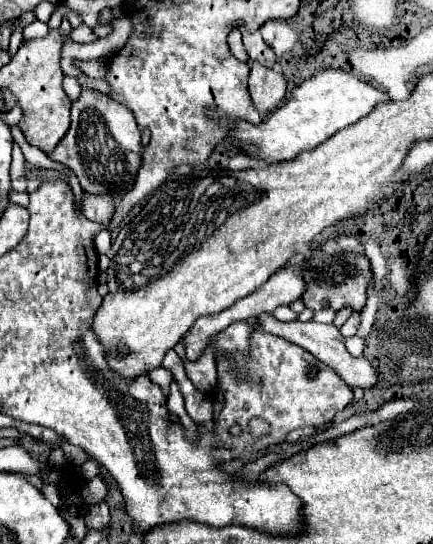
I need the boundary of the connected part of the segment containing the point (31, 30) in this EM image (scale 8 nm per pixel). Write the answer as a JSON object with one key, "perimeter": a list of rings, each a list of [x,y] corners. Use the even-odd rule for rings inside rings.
{"perimeter":[[[36,20],[36,22],[32,22],[32,24],[28,24],[28,26],[24,28],[24,42],[30,42],[30,40],[34,40],[34,38],[44,38],[44,36],[48,36],[48,32],[50,32],[48,24]]]}

